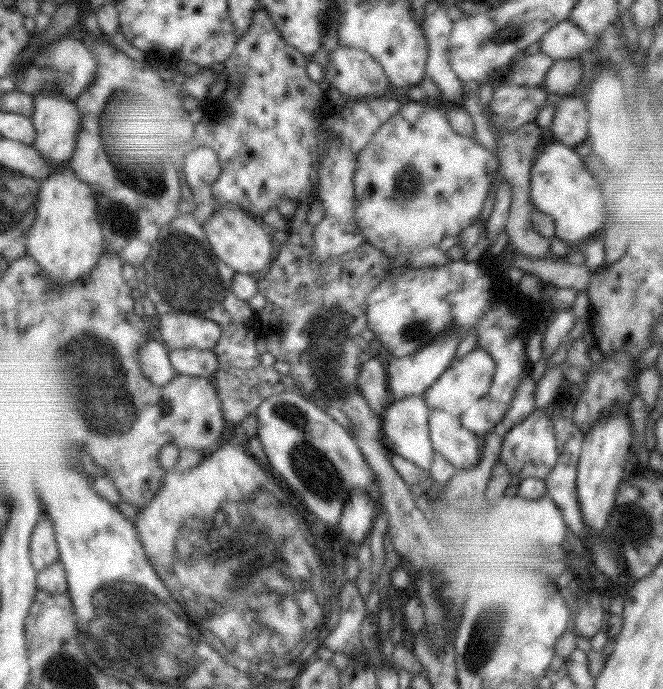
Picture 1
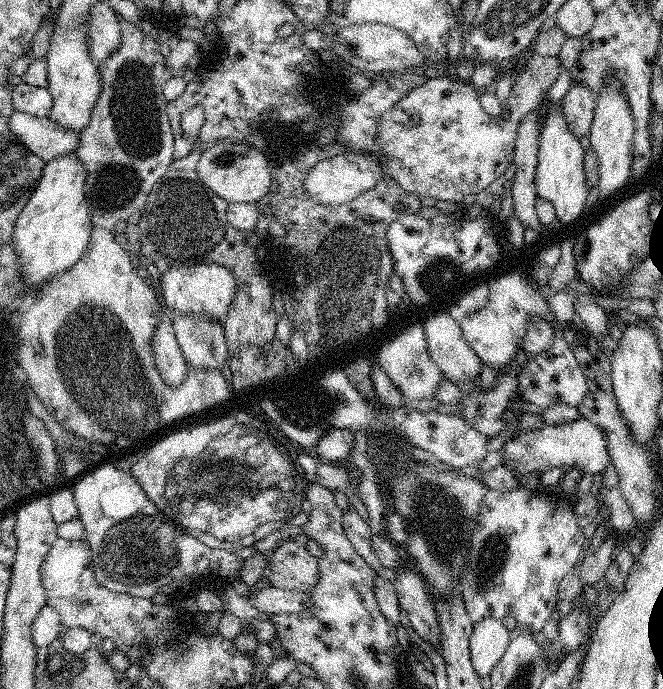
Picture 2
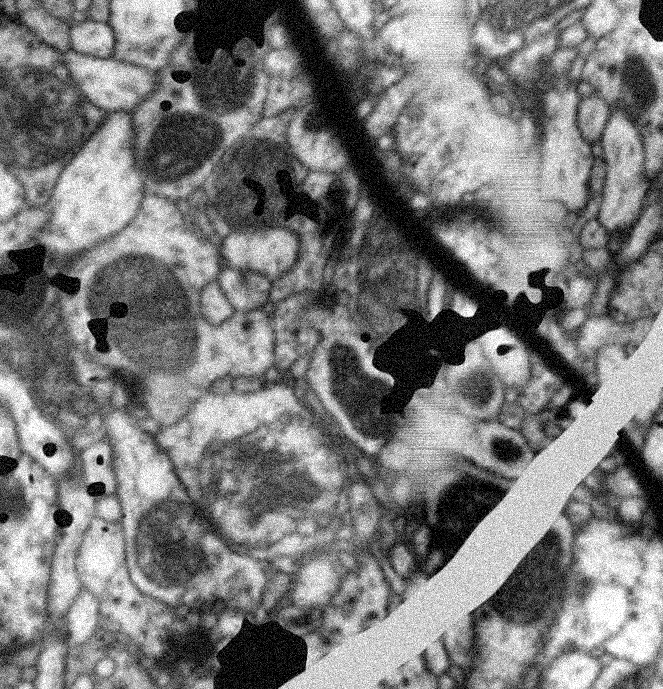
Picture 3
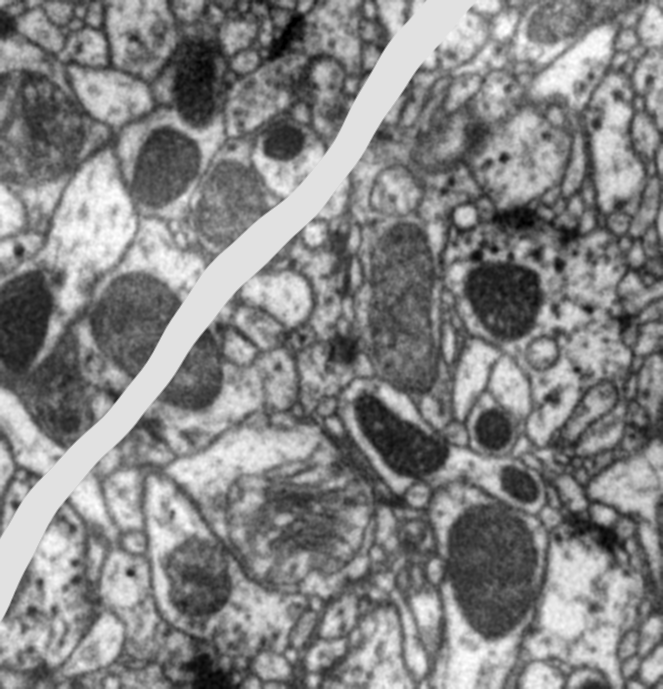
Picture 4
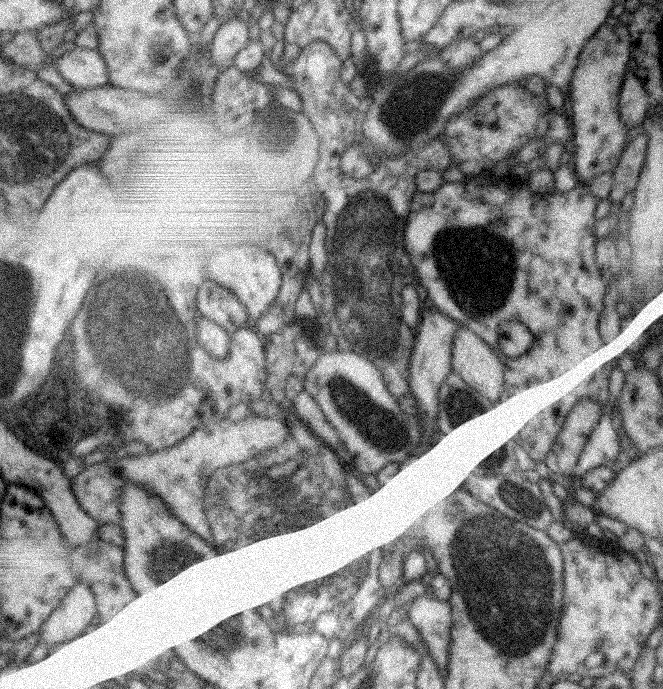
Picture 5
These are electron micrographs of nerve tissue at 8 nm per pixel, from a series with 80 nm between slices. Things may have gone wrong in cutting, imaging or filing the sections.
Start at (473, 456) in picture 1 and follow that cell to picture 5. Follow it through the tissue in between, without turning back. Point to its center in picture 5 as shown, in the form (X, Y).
(480, 369)

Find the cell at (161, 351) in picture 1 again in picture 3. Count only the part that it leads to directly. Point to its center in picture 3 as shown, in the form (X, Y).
(216, 305)

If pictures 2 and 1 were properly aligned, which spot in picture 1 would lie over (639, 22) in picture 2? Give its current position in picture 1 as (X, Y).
(635, 45)

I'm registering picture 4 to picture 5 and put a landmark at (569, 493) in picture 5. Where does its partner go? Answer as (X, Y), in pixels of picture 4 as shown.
(569, 476)

